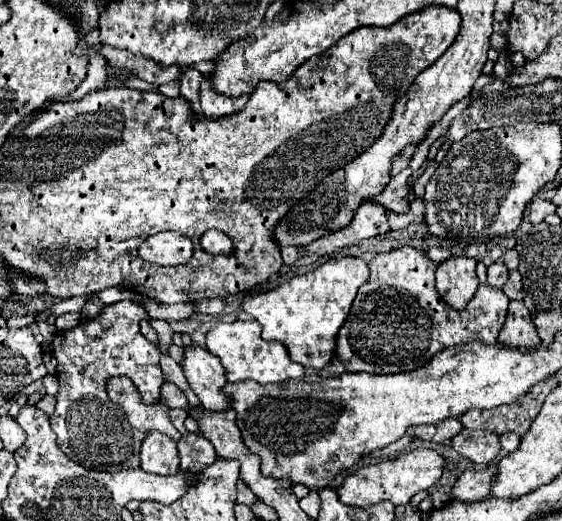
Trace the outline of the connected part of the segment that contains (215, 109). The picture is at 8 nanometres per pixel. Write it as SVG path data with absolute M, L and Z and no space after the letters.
M204 78L202 80L202 88L200 88L200 104L202 104L202 110L206 114L208 120L220 120L224 116L230 116L230 114L236 114L240 112L246 102L250 100L250 96L240 96L240 98L226 98L222 94L216 94L210 80Z

